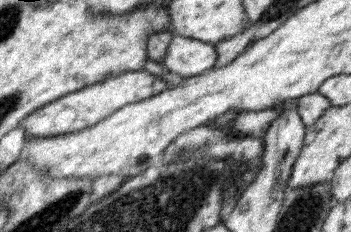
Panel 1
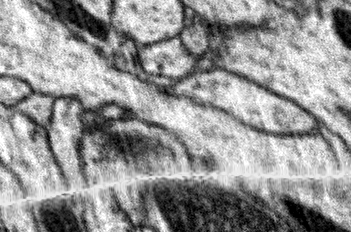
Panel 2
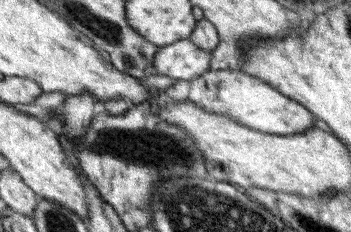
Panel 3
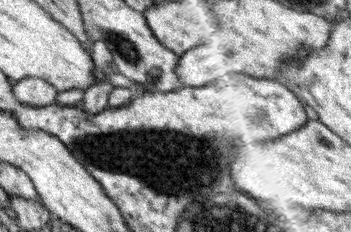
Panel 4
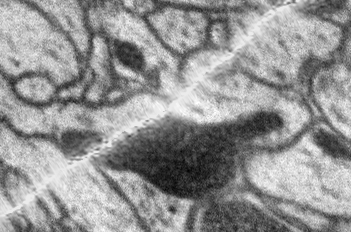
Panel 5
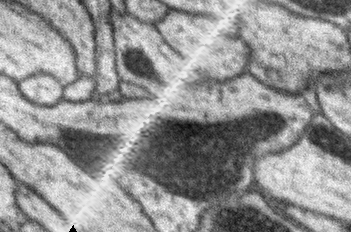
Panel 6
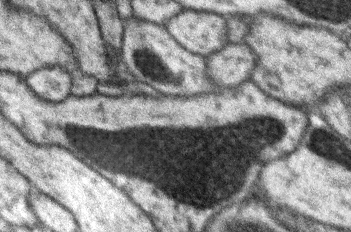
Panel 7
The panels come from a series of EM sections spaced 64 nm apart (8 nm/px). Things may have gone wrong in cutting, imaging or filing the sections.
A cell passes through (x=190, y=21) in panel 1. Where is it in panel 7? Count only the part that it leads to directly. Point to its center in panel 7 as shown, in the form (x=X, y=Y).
(x=201, y=34)

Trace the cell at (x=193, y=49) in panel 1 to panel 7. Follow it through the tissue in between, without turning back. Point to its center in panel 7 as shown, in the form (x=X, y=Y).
(x=234, y=65)

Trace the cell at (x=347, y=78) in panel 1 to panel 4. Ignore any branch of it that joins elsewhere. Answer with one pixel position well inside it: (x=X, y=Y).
(x=36, y=93)

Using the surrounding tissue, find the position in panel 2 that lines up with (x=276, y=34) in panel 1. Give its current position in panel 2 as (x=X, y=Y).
(x=70, y=34)

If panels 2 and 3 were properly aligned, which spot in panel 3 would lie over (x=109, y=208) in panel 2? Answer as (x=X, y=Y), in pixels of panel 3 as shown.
(x=105, y=209)

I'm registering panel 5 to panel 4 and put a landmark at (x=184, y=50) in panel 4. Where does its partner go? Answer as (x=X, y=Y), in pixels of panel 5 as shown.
(x=178, y=49)

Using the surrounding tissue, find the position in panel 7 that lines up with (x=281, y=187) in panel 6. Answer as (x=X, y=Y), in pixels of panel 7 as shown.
(x=277, y=191)

